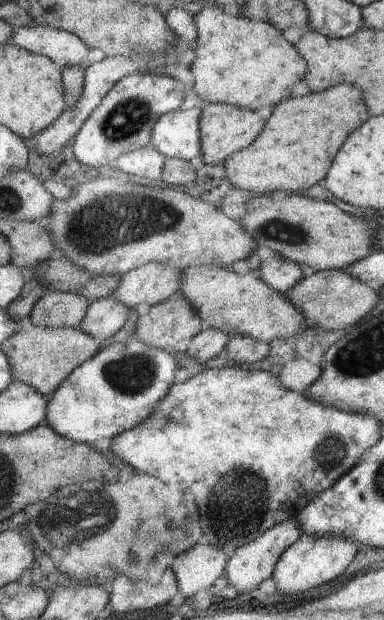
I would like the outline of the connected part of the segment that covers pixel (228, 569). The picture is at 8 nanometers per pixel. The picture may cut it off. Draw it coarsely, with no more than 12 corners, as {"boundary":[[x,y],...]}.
{"boundary":[[295,519],[226,559],[226,589],[255,589],[300,535]]}

